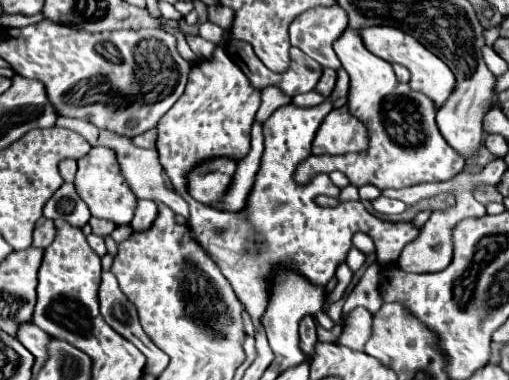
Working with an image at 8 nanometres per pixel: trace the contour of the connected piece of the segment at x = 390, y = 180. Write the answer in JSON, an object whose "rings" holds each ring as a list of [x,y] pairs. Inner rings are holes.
{"rings":[[[346,28],[334,42],[334,50],[342,68],[350,76],[350,112],[360,118],[370,132],[370,148],[358,154],[344,156],[310,156],[296,170],[296,182],[306,182],[316,172],[340,170],[348,176],[350,184],[364,186],[372,184],[384,188],[406,188],[420,182],[442,182],[454,178],[464,168],[464,158],[444,140],[436,126],[434,102],[414,92],[408,84],[396,80],[392,66],[382,58],[368,52],[360,32]]]}

